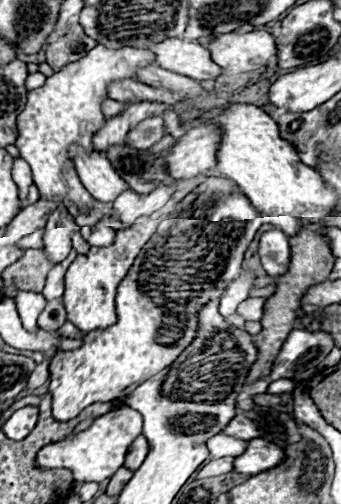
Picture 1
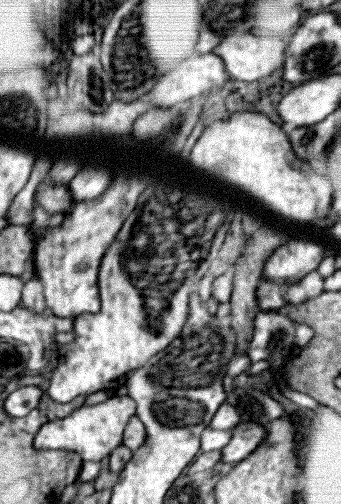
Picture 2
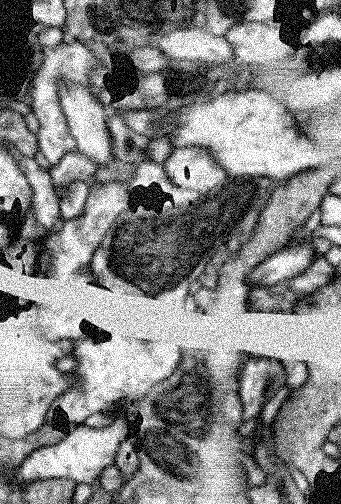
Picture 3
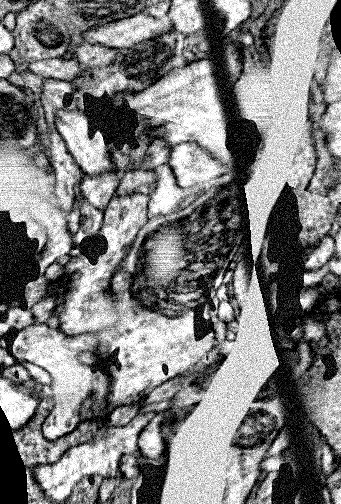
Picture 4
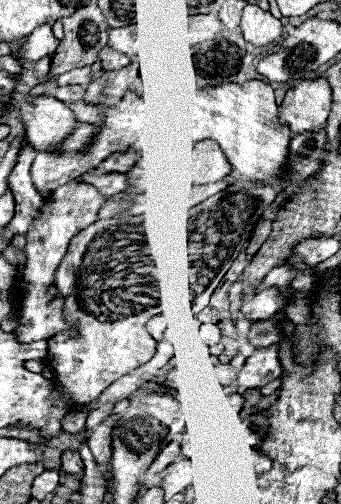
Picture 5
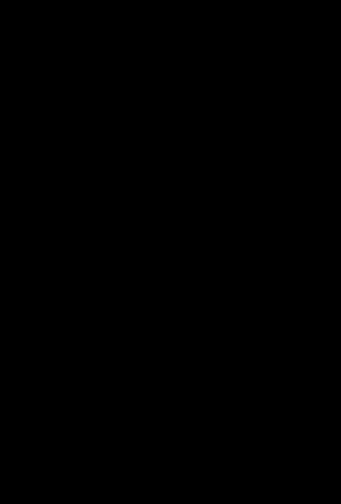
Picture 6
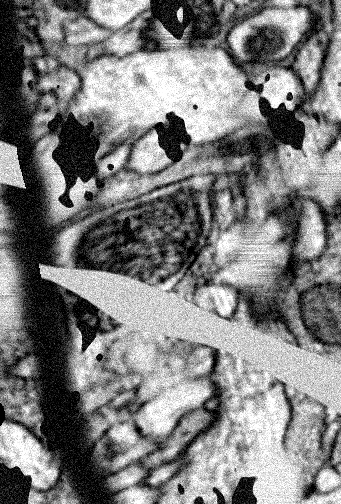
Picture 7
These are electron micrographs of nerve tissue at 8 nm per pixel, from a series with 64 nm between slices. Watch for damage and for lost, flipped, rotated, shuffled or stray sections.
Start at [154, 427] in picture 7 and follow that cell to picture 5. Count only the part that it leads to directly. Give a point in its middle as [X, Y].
[263, 368]

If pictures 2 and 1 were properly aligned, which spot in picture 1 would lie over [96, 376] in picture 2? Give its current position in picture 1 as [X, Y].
[105, 387]

